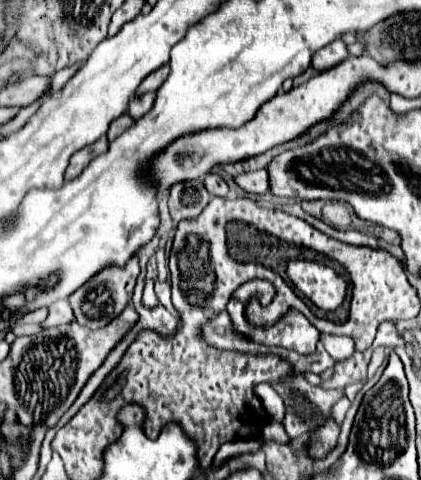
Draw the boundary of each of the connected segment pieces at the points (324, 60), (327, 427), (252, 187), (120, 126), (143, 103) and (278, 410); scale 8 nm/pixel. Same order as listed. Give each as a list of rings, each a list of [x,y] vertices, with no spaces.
[[[335,39],[333,43],[329,43],[327,47],[323,47],[321,51],[317,51],[311,59],[311,67],[317,71],[325,71],[331,69],[335,65],[339,65],[343,59],[349,57],[349,51],[345,47],[345,43],[341,39]]]
[[[329,417],[325,421],[325,425],[317,427],[315,437],[313,437],[313,445],[309,447],[309,455],[313,459],[321,459],[325,457],[337,443],[337,435],[339,435],[339,425]]]
[[[259,169],[259,171],[251,171],[251,173],[239,173],[233,177],[235,183],[247,191],[247,193],[255,193],[255,195],[261,195],[261,193],[267,193],[267,171],[265,169]]]
[[[121,115],[121,117],[117,117],[113,123],[111,123],[111,127],[109,127],[109,133],[107,133],[107,139],[109,141],[113,141],[117,135],[121,135],[125,129],[129,129],[133,125],[133,119],[129,119],[129,115]]]
[[[155,93],[135,95],[135,97],[129,101],[127,113],[129,113],[133,119],[139,119],[141,115],[145,115],[145,113],[147,113],[147,111],[153,107],[153,99],[155,99]]]
[[[262,383],[256,386],[255,394],[259,397],[269,418],[274,421],[282,421],[285,414],[285,405],[280,395],[271,384]]]

